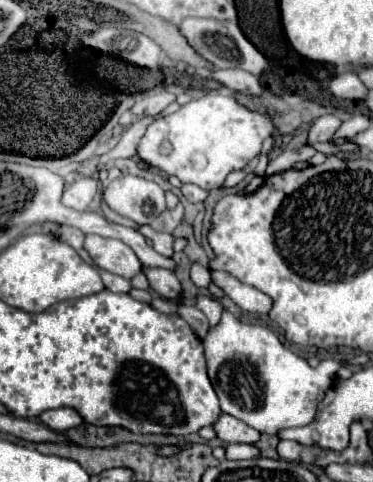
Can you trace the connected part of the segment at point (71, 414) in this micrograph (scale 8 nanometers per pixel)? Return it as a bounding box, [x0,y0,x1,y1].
[39,408,83,432]

